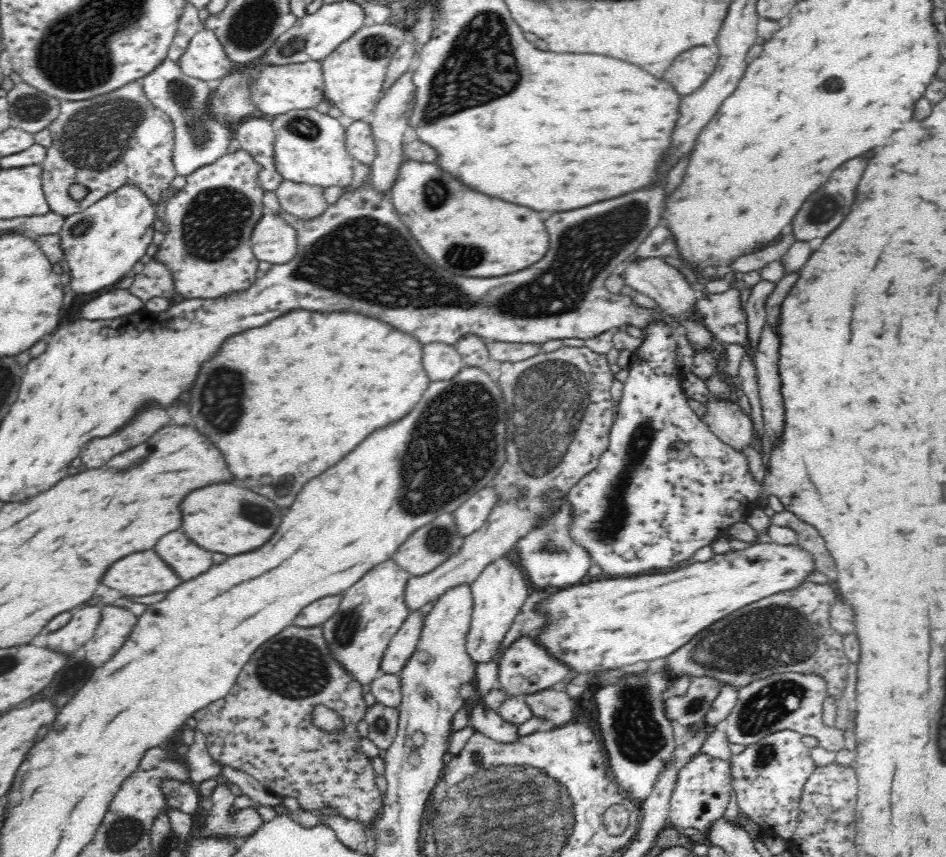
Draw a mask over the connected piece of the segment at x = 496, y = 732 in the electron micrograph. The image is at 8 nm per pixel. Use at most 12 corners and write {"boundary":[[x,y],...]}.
{"boundary":[[474,695],[464,699],[468,726],[498,742],[518,740],[516,725],[480,703]]}

